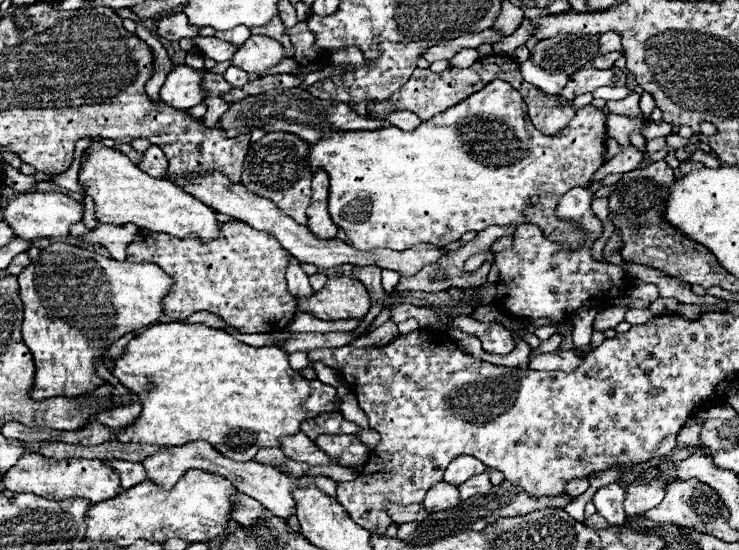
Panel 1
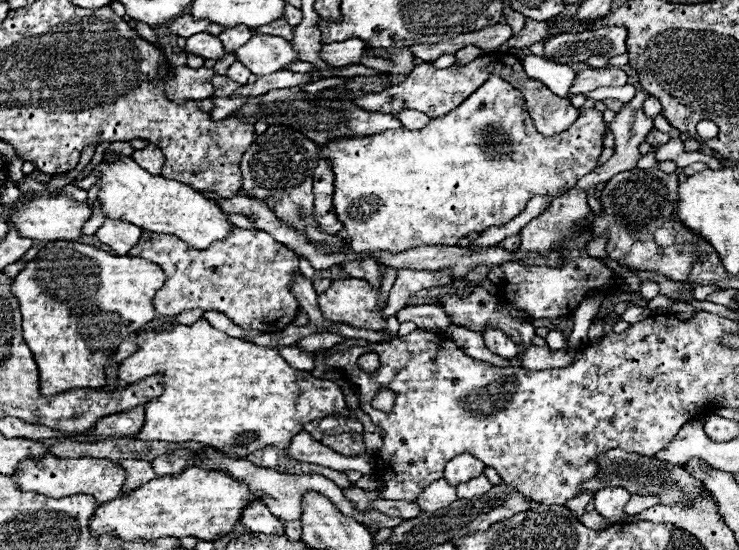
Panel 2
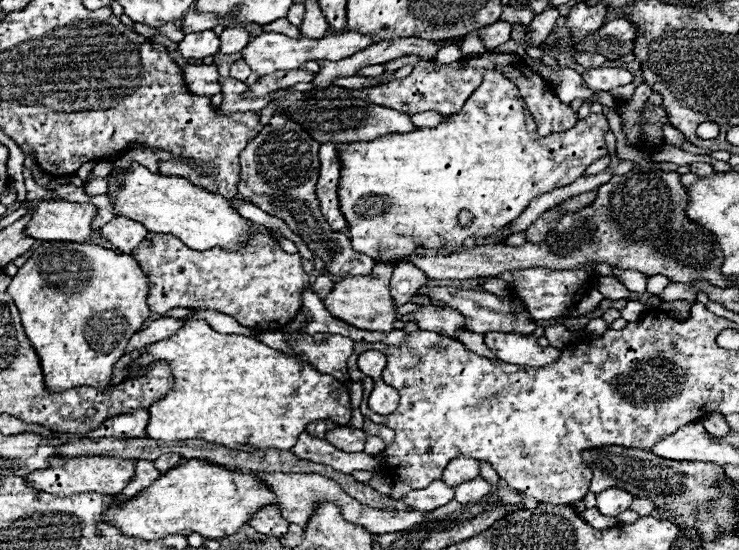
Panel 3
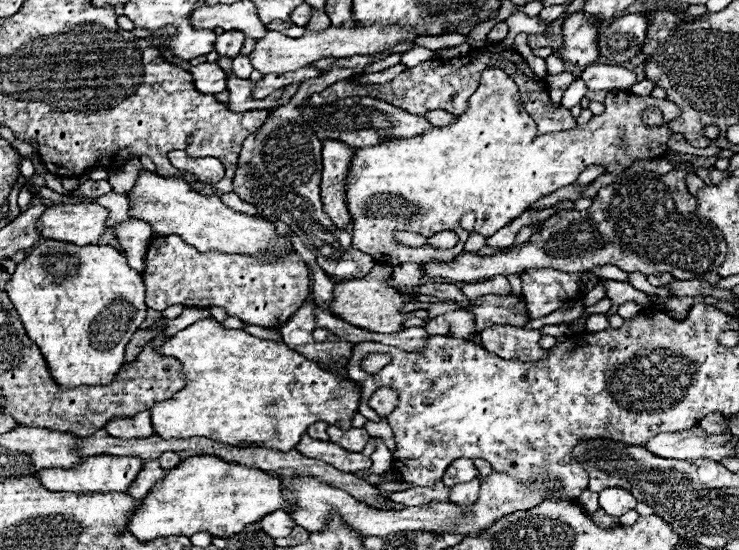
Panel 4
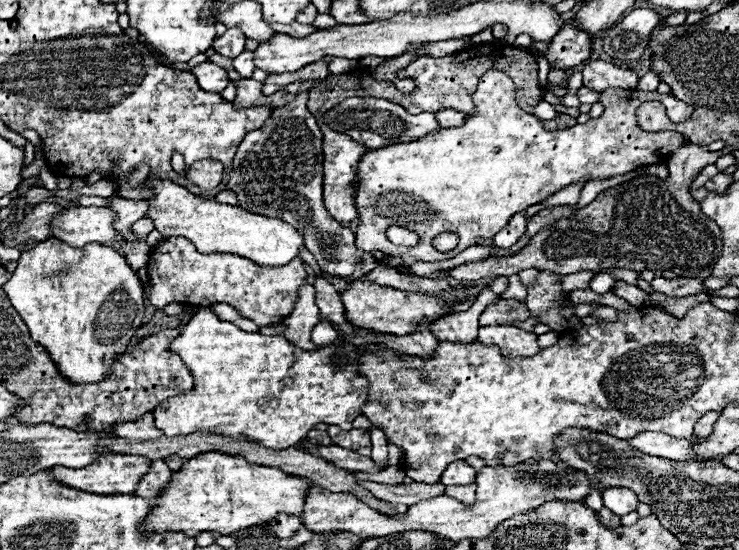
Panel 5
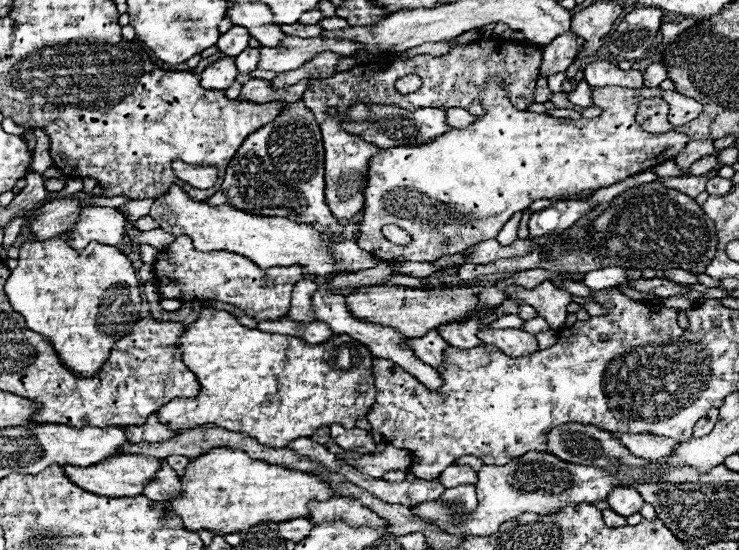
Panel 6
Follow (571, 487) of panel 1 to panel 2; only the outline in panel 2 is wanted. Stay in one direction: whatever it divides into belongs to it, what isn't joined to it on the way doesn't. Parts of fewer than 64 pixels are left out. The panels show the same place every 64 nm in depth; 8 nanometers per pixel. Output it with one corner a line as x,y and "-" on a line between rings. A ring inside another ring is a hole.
620,448
606,450
604,454
600,454
596,458
596,464
598,464
598,474
588,480
588,482
582,484
583,491
591,490
598,492
602,488
622,486
630,494
646,494
646,492
656,494
656,496
660,496
660,504
672,506
672,504
678,504
678,502
684,502
684,504
694,502
696,498
700,498
702,488
704,488
702,480
694,478
684,466
676,466
676,464
670,464
670,462
662,462
662,460
652,458
652,456
624,452

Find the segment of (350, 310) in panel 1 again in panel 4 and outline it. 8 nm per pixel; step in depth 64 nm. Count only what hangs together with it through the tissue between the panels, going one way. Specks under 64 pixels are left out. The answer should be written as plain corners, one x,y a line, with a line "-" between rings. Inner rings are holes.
377,263
370,274
366,274
364,278
352,280
352,282
340,282
336,284
336,294
334,294
334,302
332,302
332,312
338,314
344,322
352,324
352,326
360,326
364,330
372,330
372,332
380,332
380,334
398,334
400,330
404,330
404,322
414,314
414,312
402,312
402,308
408,302
414,302
416,298
412,296
410,300
404,298
404,294
400,294
398,290
392,290
390,286
384,282
384,269
392,269
392,266

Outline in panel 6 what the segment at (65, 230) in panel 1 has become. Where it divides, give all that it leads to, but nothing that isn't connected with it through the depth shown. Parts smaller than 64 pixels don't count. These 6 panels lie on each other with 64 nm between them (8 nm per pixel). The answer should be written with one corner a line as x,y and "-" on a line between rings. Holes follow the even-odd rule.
86,206
80,214
80,222
68,232
70,242
76,250
86,248
90,242
108,246
122,244
126,238
126,216
108,206

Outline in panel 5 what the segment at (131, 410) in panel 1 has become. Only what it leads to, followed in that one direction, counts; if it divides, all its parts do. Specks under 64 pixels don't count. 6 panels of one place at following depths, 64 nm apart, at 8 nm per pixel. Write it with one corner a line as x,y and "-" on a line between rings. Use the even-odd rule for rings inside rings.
144,414
144,418
140,418
140,422
120,422
120,424
112,426
112,430
120,438
126,438
126,440
156,440
156,438
164,436
164,432
154,426
152,414

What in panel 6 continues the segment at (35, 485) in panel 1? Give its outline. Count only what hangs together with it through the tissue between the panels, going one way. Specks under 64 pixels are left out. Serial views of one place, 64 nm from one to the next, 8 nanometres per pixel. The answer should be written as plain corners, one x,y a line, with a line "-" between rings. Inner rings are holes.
120,454
120,458
112,458
112,462
100,462
100,466
86,466
86,468
64,466
64,472
76,486
80,486
86,492
110,498
134,498
142,494
142,490
156,476
160,466
162,466
160,458
148,458
140,454

